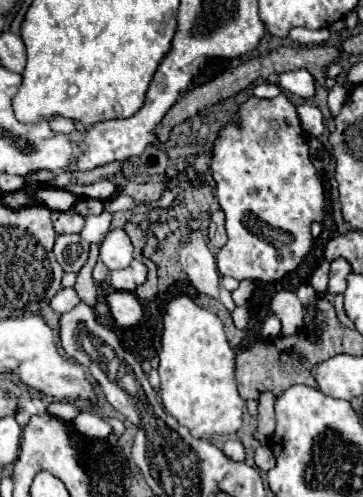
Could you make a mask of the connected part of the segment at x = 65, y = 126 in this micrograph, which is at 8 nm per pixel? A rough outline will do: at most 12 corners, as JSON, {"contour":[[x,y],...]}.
{"contour":[[52,118],[54,132],[76,132],[74,122],[68,118]]}

